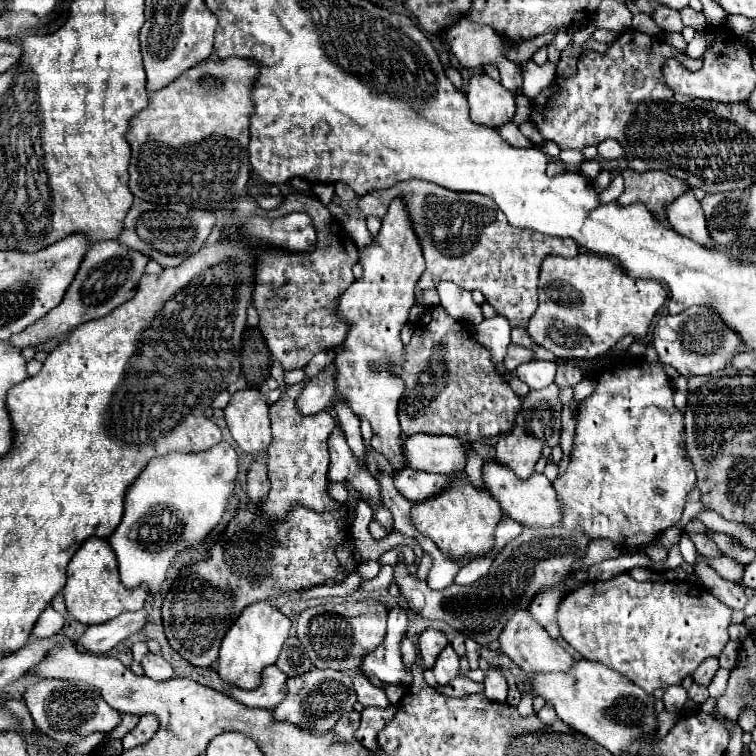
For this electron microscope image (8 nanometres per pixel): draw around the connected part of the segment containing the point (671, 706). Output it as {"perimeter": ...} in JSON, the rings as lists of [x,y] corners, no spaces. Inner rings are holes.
{"perimeter":[[[671,686],[671,688],[665,690],[665,696],[663,696],[665,710],[681,714],[685,700],[687,700],[687,690],[683,686]]]}

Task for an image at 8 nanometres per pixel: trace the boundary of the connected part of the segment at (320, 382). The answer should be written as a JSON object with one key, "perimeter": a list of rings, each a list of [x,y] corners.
{"perimeter":[[[329,362],[315,378],[307,382],[307,386],[297,398],[297,408],[303,414],[317,414],[321,410],[331,408],[337,394],[333,386],[333,374],[337,374],[337,368],[335,362]]]}

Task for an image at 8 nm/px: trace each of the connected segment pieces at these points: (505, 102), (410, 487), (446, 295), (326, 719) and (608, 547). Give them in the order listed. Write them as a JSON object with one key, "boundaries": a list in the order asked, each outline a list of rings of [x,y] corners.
{"boundaries":[[[[475,74],[467,86],[471,120],[489,128],[499,128],[515,116],[515,96],[487,74]]],[[[405,468],[399,474],[393,474],[395,488],[411,502],[425,502],[431,496],[441,494],[449,484],[451,476],[447,474],[427,474],[413,468]]],[[[441,282],[437,286],[437,292],[441,298],[441,306],[447,310],[449,316],[453,316],[469,326],[477,326],[483,322],[481,308],[473,302],[471,292],[463,290],[455,284],[449,284],[449,282]]],[[[313,668],[301,676],[289,678],[289,694],[273,710],[273,716],[277,720],[285,720],[295,726],[311,728],[313,732],[323,734],[335,726],[339,716],[343,716],[345,712],[351,712],[355,702],[357,702],[357,694],[353,690],[353,682],[351,682],[349,674],[339,672],[339,670],[331,670],[331,668],[327,668],[327,670]]],[[[593,540],[593,542],[589,542],[585,558],[575,562],[573,568],[585,566],[585,564],[597,564],[597,562],[603,562],[607,558],[617,558],[619,554],[621,554],[621,550],[617,546],[613,546],[613,542],[609,542],[609,540]]]]}

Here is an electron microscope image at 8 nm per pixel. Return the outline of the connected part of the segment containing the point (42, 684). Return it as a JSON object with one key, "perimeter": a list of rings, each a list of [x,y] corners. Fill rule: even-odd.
{"perimeter":[[[39,680],[25,690],[23,698],[33,716],[35,726],[43,734],[49,734],[49,738],[53,738],[55,742],[61,742],[65,746],[75,744],[93,732],[109,734],[121,722],[121,714],[117,710],[113,710],[101,698],[101,694],[97,694],[97,690],[93,690],[93,686],[81,686],[81,682]]]}

